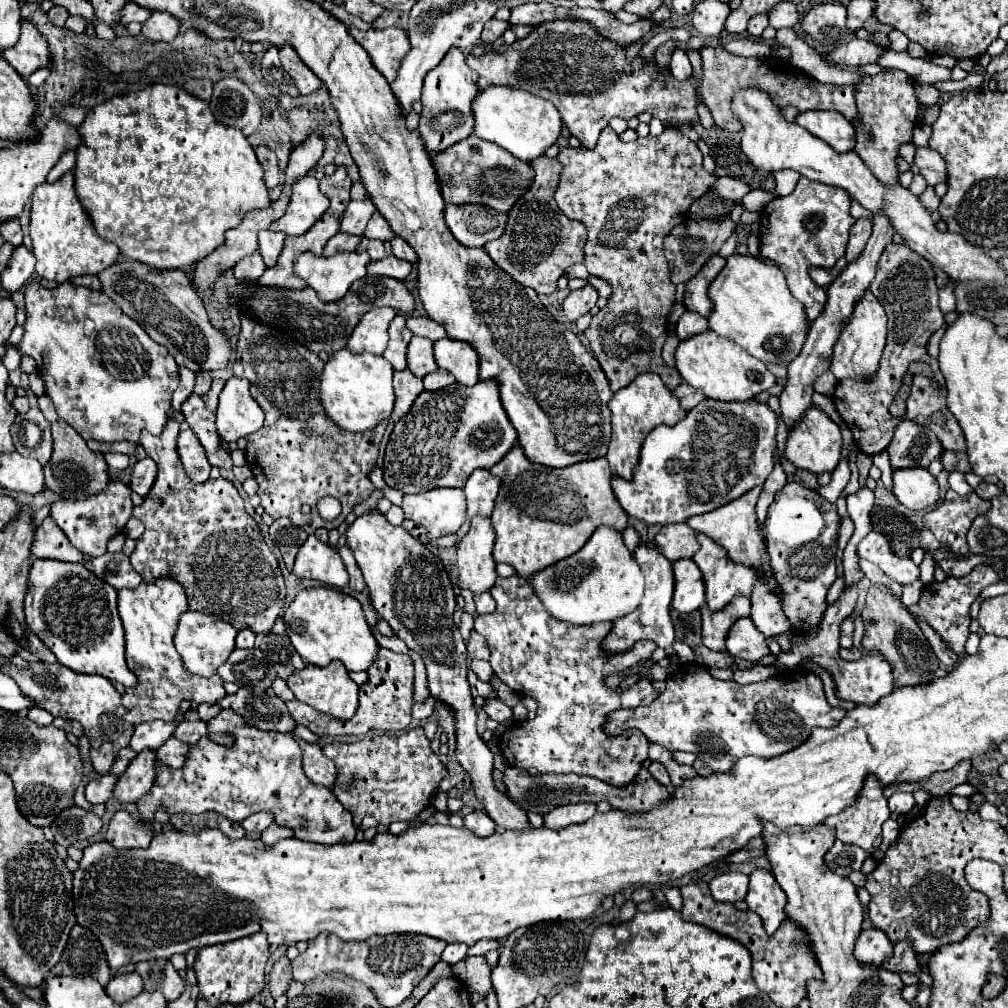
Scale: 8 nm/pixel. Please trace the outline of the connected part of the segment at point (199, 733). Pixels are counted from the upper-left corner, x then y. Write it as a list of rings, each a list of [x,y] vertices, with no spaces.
[[[182,721],[182,725],[178,725],[178,729],[174,731],[174,737],[188,743],[188,745],[194,745],[204,735],[206,735],[206,723],[204,721],[196,721],[196,723]]]

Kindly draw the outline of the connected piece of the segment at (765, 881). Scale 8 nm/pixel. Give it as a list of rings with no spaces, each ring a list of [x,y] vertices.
[[[756,869],[750,875],[750,887],[748,887],[746,903],[748,903],[750,911],[760,915],[768,935],[774,935],[774,931],[786,919],[786,913],[784,913],[786,895],[782,893],[780,885],[774,881],[774,875],[770,871]]]

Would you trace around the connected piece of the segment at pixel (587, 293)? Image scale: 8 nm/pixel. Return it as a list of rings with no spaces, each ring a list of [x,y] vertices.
[[[586,285],[576,291],[570,291],[562,303],[562,309],[570,321],[576,321],[580,315],[584,315],[592,307],[596,307],[596,301],[598,301],[598,291],[592,285]]]

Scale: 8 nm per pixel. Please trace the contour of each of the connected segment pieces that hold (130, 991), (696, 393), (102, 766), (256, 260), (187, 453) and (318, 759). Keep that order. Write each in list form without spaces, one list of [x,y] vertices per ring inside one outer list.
[[[136,971],[124,973],[124,975],[116,975],[106,985],[106,993],[114,1001],[128,1001],[128,999],[140,995],[142,991],[144,991],[144,983],[142,983],[142,977]]]
[[[684,381],[674,389],[674,395],[680,399],[680,403],[682,403],[682,407],[684,407],[686,411],[690,411],[692,407],[696,407],[700,401],[706,399],[706,395],[704,395],[700,389],[694,389],[694,387],[686,385]]]
[[[106,743],[104,747],[100,749],[90,749],[90,759],[92,759],[92,767],[96,773],[108,773],[114,765],[114,753],[112,753],[112,761],[110,761],[110,749],[112,749],[112,743]]]
[[[252,253],[250,257],[244,257],[242,261],[238,261],[238,265],[234,267],[234,275],[238,281],[246,283],[246,281],[254,281],[258,277],[262,277],[262,273],[266,271],[266,265],[260,257],[260,253]]]
[[[184,429],[178,435],[178,453],[188,477],[194,483],[204,483],[210,477],[210,463],[206,459],[204,447],[192,429]]]
[[[298,739],[302,751],[304,751],[304,773],[312,783],[318,783],[322,787],[332,789],[336,781],[336,765],[322,755],[322,749],[318,745],[310,745],[302,739]]]

